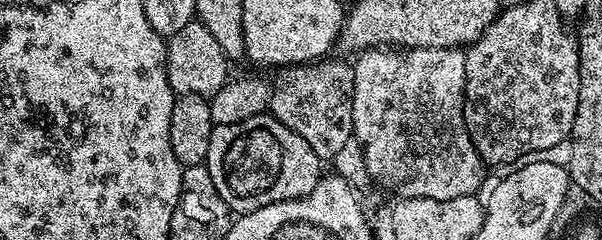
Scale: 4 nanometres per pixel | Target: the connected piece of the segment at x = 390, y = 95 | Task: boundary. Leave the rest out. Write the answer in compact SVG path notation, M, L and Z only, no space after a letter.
M457 47L372 49L354 60L353 136L364 151L372 184L392 191L399 199L425 197L449 201L449 197L475 195L483 183L485 164L467 132L463 116L465 54Z

